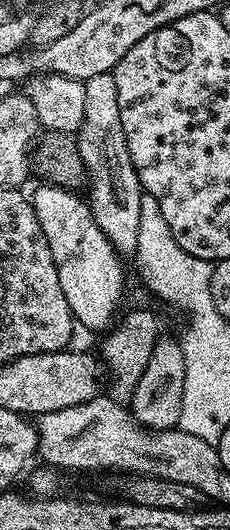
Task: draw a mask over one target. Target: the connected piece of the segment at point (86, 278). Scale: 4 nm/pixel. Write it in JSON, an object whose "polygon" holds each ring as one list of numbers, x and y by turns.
{"polygon":[[50,183,38,187,35,197,33,193,37,223,41,223,41,231,49,243,71,316,82,328,84,325,87,329,106,330,116,320,115,308,120,308,125,292,120,254,93,219,90,204,84,198,82,201,78,192]]}

